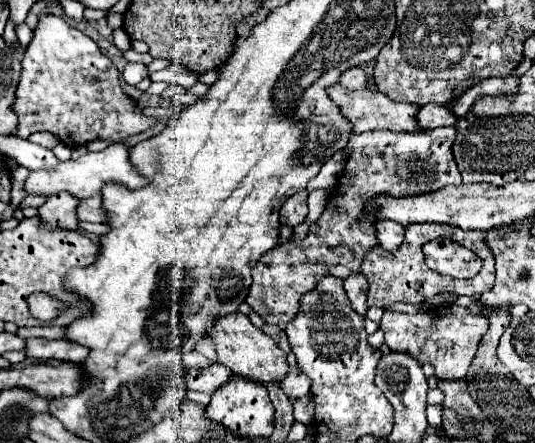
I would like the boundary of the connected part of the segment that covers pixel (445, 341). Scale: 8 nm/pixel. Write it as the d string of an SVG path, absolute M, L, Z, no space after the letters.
M445 305L433 309L433 319L429 319L429 323L427 319L421 323L419 317L387 309L379 327L385 333L385 343L391 351L411 353L413 357L417 357L417 361L431 363L437 371L437 379L463 379L475 357L477 345L489 327L489 321L485 315L469 315L465 307Z

